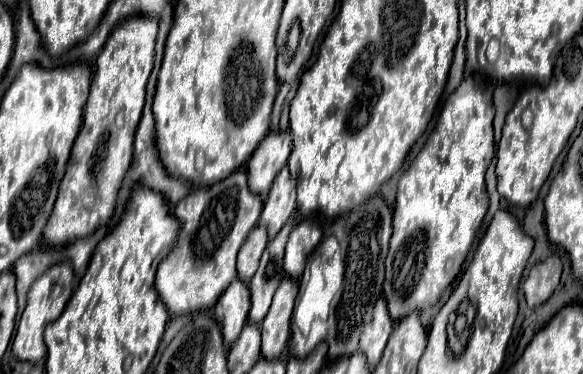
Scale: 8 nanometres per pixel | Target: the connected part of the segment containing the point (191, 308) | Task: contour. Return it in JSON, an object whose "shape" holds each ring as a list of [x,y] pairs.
{"shape":[[[237,170],[231,176],[227,176],[225,180],[217,182],[209,188],[193,190],[189,196],[185,196],[175,206],[173,212],[175,212],[175,218],[181,222],[181,232],[179,232],[177,242],[171,248],[171,252],[165,256],[165,260],[161,260],[161,264],[157,268],[157,280],[155,280],[155,288],[161,296],[161,300],[165,298],[163,302],[171,314],[177,314],[177,316],[193,314],[193,312],[213,308],[213,304],[217,304],[221,292],[225,292],[225,288],[237,276],[237,270],[235,270],[237,252],[239,252],[241,244],[245,242],[247,234],[255,228],[259,214],[261,214],[261,204],[263,204],[263,200],[257,194],[249,192],[247,174],[243,170]]]}

